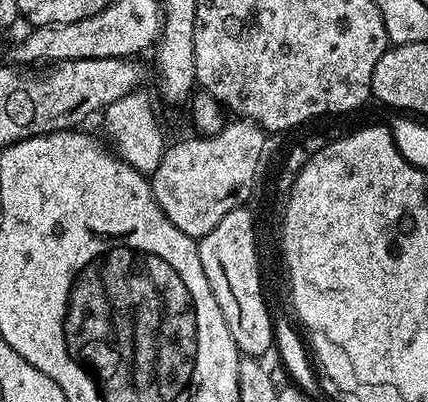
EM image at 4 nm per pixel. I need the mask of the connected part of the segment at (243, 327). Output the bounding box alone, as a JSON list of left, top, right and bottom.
[198,206,274,358]

